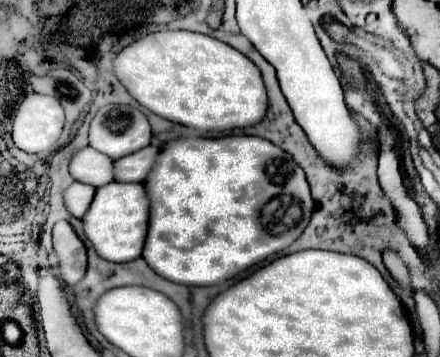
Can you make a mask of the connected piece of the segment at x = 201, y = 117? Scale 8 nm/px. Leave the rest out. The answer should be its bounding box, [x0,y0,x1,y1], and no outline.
[114,30,268,134]

